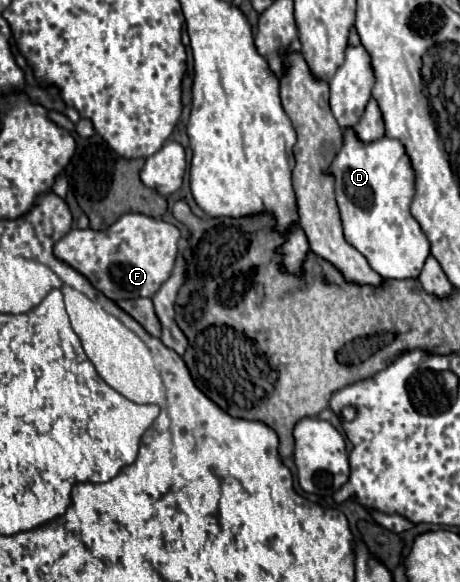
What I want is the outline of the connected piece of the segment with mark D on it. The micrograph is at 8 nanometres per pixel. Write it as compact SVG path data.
M345 128L343 146L329 164L329 168L325 170L325 174L335 178L335 196L347 242L355 246L367 258L369 266L383 278L393 278L393 280L417 278L423 268L423 260L429 256L429 240L423 234L419 222L409 212L409 204L415 194L415 174L403 144L387 136L373 142L361 142L353 128Z

